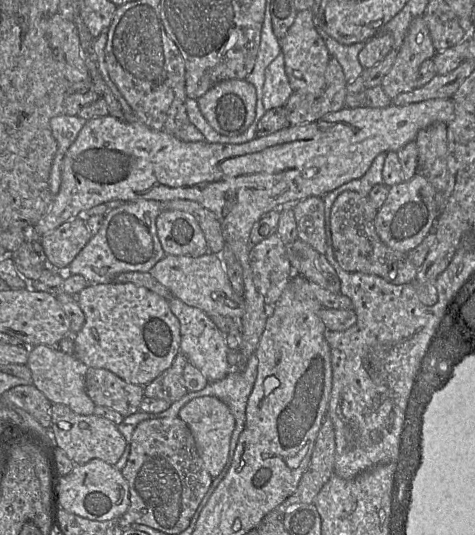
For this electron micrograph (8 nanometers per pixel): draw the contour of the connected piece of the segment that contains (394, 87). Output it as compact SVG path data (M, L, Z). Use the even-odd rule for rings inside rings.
M422 16L413 19L395 62L385 75L381 87L391 98L416 88L420 65L436 55L429 29Z

